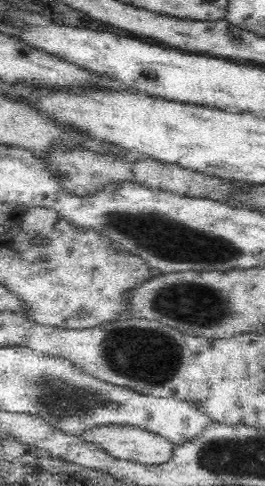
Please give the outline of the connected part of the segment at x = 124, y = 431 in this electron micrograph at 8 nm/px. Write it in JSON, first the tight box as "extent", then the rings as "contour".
{"extent":[79,425,174,466],"contour":[[[130,425],[93,427],[79,438],[101,447],[112,458],[148,466],[169,461],[174,447],[164,437]]]}

